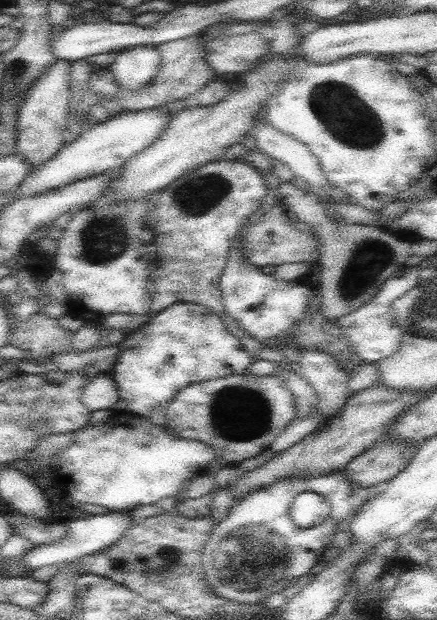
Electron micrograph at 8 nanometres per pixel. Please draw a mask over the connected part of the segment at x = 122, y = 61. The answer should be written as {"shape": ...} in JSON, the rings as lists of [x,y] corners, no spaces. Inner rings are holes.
{"shape":[[[134,46],[120,49],[110,69],[116,84],[136,91],[155,78],[160,65],[160,52],[156,47]]]}

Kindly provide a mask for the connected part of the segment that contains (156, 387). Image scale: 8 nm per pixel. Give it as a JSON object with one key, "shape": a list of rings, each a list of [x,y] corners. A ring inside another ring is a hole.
{"shape":[[[178,300],[162,308],[161,312],[157,312],[145,324],[125,335],[117,345],[117,361],[111,368],[110,377],[115,381],[119,398],[124,400],[123,410],[134,416],[148,418],[152,408],[164,410],[182,388],[204,380],[243,374],[255,361],[241,346],[239,338],[227,331],[218,314],[204,304]]]}

